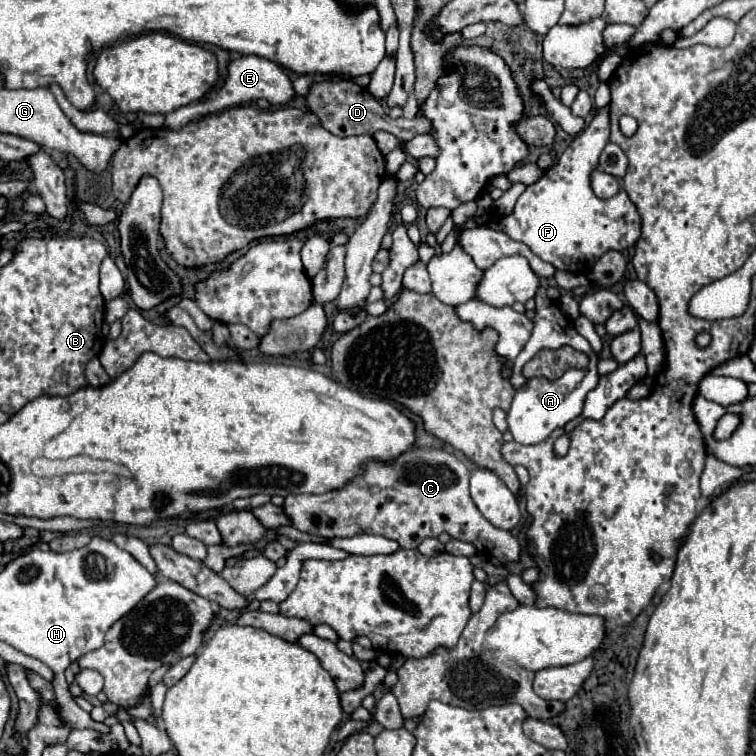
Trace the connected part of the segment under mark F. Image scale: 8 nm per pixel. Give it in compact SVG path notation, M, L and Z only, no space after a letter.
M609 107L597 109L593 121L569 143L559 161L523 191L513 213L499 217L499 231L529 245L537 257L557 269L589 273L601 253L633 247L641 235L641 217L623 189L611 199L599 199L591 189L591 173L598 167L601 149L609 143L609 123Z

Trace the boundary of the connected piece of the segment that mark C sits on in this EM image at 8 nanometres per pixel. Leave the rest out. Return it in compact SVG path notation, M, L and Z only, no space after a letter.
M409 449L393 463L369 461L365 465L365 473L357 475L343 489L329 491L323 495L289 495L283 503L283 513L289 517L291 527L317 535L317 537L353 537L357 535L357 527L363 533L381 535L399 543L401 549L417 549L417 545L425 537L439 537L439 533L447 531L453 539L461 539L473 543L477 547L477 555L483 561L493 565L505 565L507 561L519 559L519 543L517 539L503 529L493 527L477 509L469 495L469 469L451 453L441 449Z

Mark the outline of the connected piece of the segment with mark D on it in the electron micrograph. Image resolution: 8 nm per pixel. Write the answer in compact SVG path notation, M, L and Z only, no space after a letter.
M323 81L323 83L315 83L307 95L307 107L317 113L317 117L321 117L321 123L325 129L329 129L333 135L339 137L349 137L349 135L361 135L361 133L369 133L373 135L375 131L383 129L387 133L393 133L401 143L413 139L415 135L421 133L431 133L431 121L427 117L423 117L421 113L415 119L391 119L385 109L381 107L381 103L363 87L349 83L349 81Z

